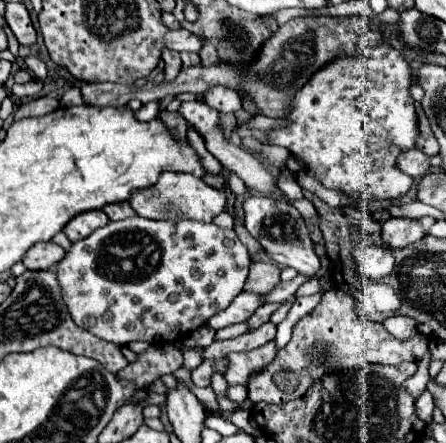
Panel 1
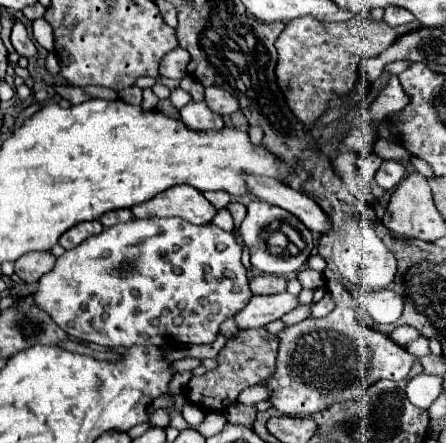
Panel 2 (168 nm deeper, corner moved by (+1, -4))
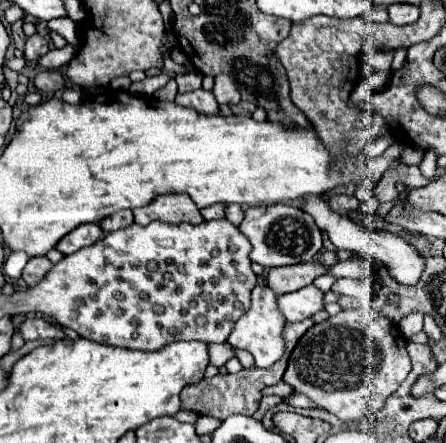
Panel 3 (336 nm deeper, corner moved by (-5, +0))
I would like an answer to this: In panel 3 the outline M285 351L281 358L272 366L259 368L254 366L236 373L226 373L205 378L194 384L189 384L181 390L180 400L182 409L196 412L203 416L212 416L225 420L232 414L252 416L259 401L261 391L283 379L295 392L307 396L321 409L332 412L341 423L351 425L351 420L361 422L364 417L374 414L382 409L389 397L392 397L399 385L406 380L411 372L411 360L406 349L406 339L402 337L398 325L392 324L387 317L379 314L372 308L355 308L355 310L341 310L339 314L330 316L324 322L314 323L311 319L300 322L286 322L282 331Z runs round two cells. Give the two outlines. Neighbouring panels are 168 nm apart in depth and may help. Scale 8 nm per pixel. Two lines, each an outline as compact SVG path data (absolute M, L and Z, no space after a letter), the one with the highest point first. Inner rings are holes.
M355 308L341 310L324 322L313 323L313 326L301 336L291 351L283 381L295 392L307 396L321 409L332 412L341 423L351 425L351 420L361 422L364 417L382 409L389 397L392 397L399 385L411 372L411 360L406 349L406 339L402 337L398 325L392 324L387 317L372 308Z
M305 319L300 322L286 322L282 331L285 354L270 367L259 368L253 365L252 368L246 368L236 373L218 373L213 378L203 377L199 382L185 386L180 394L182 409L190 410L203 416L212 416L212 418L218 418L222 421L232 414L252 416L257 411L259 401L261 401L261 391L265 387L275 385L282 380L291 351L293 351L301 336L313 326L313 323L314 321L311 319Z

